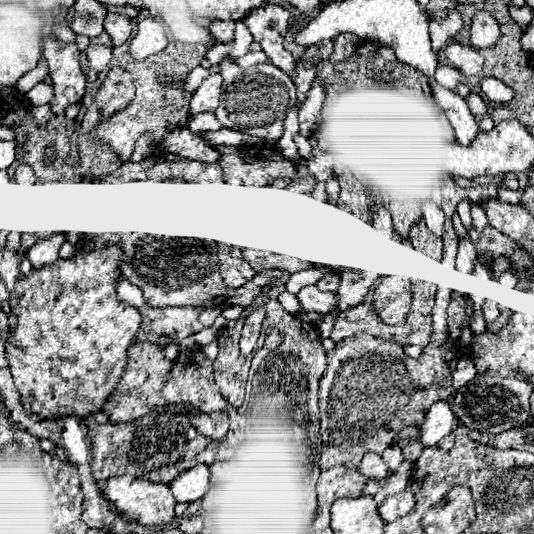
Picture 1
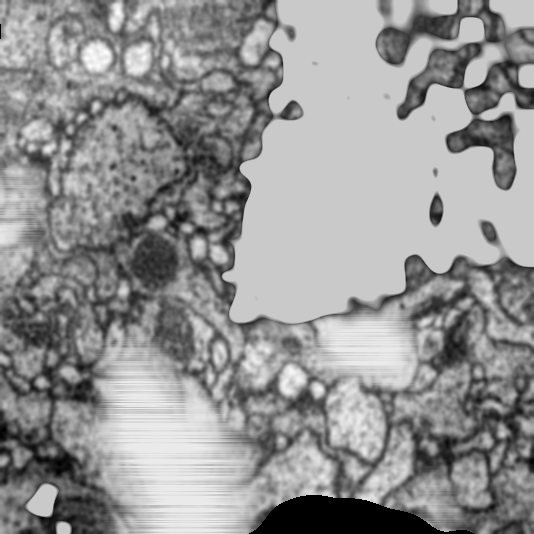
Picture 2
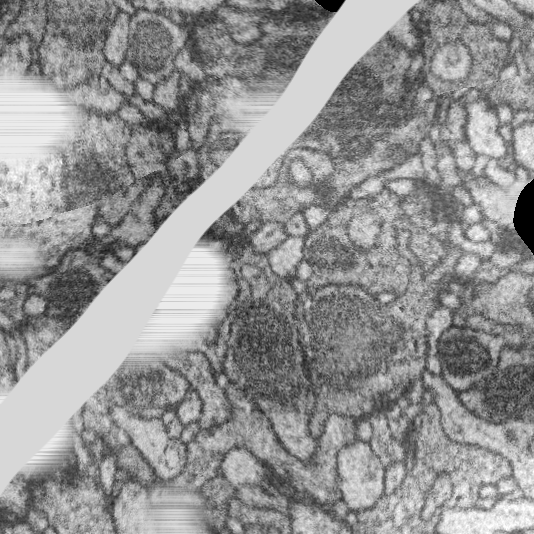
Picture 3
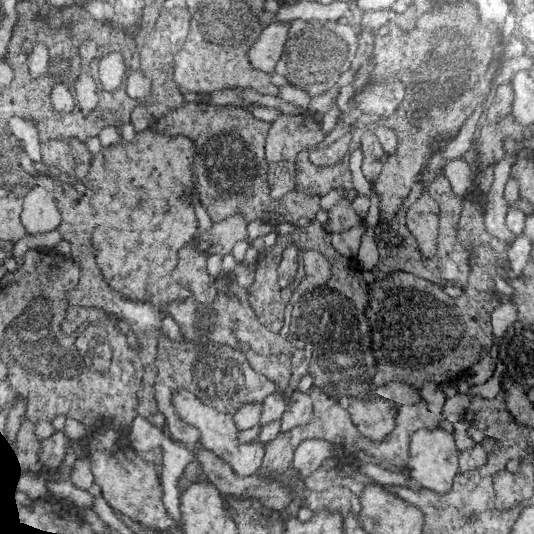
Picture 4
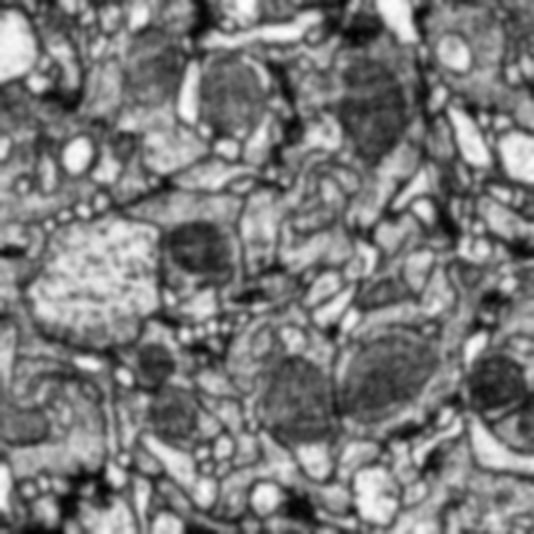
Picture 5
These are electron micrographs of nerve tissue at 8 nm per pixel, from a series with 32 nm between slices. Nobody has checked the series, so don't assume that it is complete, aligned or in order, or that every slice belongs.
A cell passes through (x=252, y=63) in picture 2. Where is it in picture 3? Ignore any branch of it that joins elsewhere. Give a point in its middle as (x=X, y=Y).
(x=116, y=49)

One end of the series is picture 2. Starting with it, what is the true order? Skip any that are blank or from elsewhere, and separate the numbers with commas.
2, 3, 5, 4, 1

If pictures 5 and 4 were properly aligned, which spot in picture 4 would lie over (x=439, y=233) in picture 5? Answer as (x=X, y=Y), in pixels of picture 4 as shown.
(x=470, y=200)

